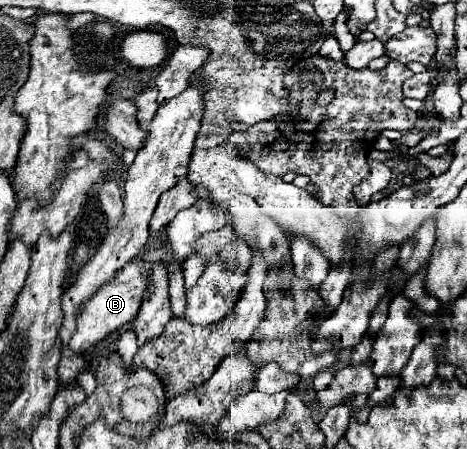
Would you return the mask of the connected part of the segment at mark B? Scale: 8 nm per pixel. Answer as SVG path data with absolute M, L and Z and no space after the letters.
M140 258L128 262L124 268L120 268L116 272L116 276L110 280L110 284L104 284L102 288L96 290L96 294L92 298L88 298L76 312L76 332L72 334L68 348L72 352L84 352L86 348L94 346L96 342L100 342L104 336L108 336L110 332L126 326L128 322L132 322L138 314L138 308L142 304L142 296L148 288L148 280L144 276L144 262Z

